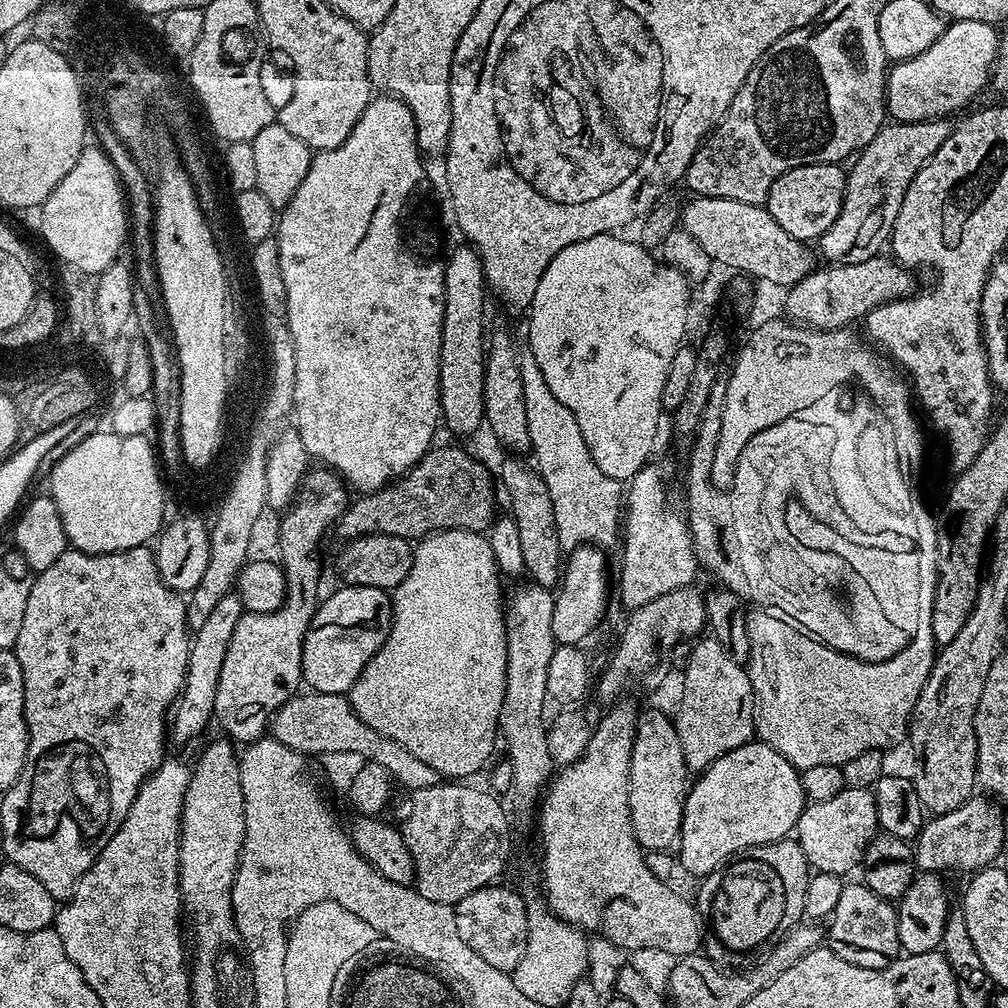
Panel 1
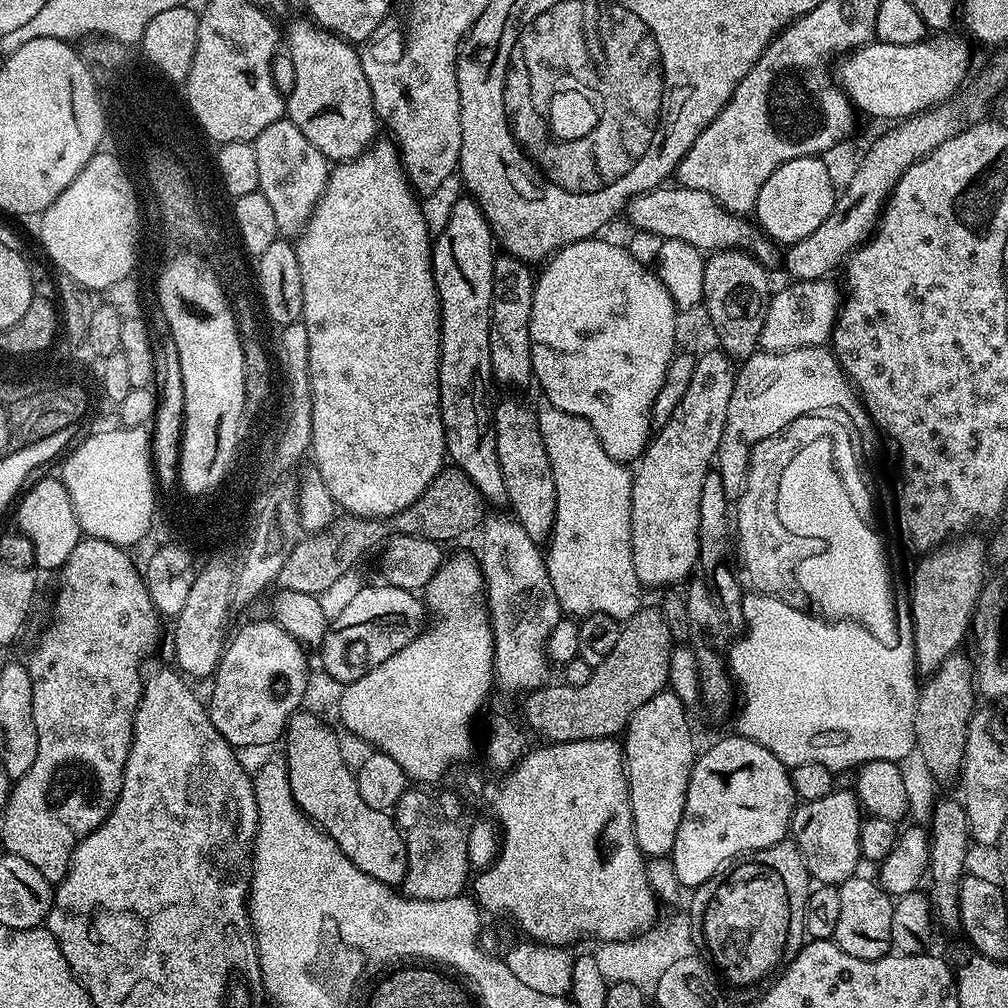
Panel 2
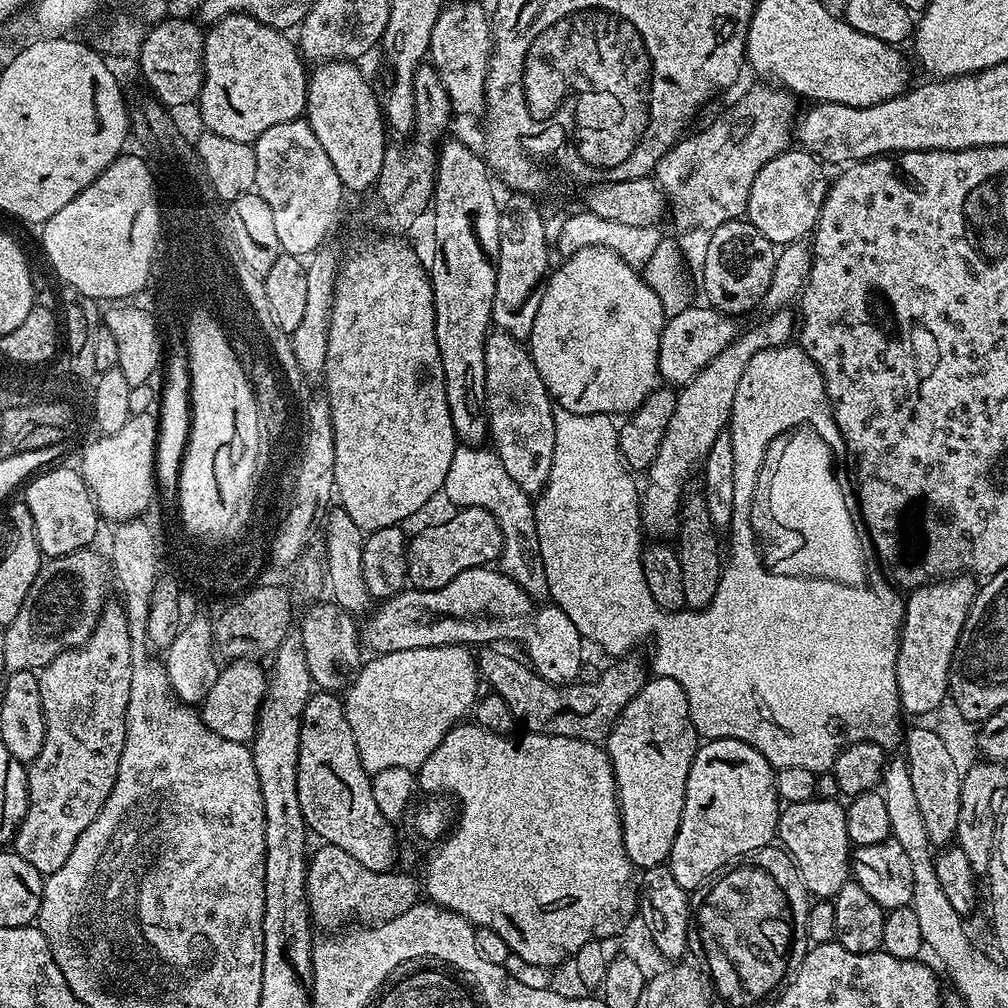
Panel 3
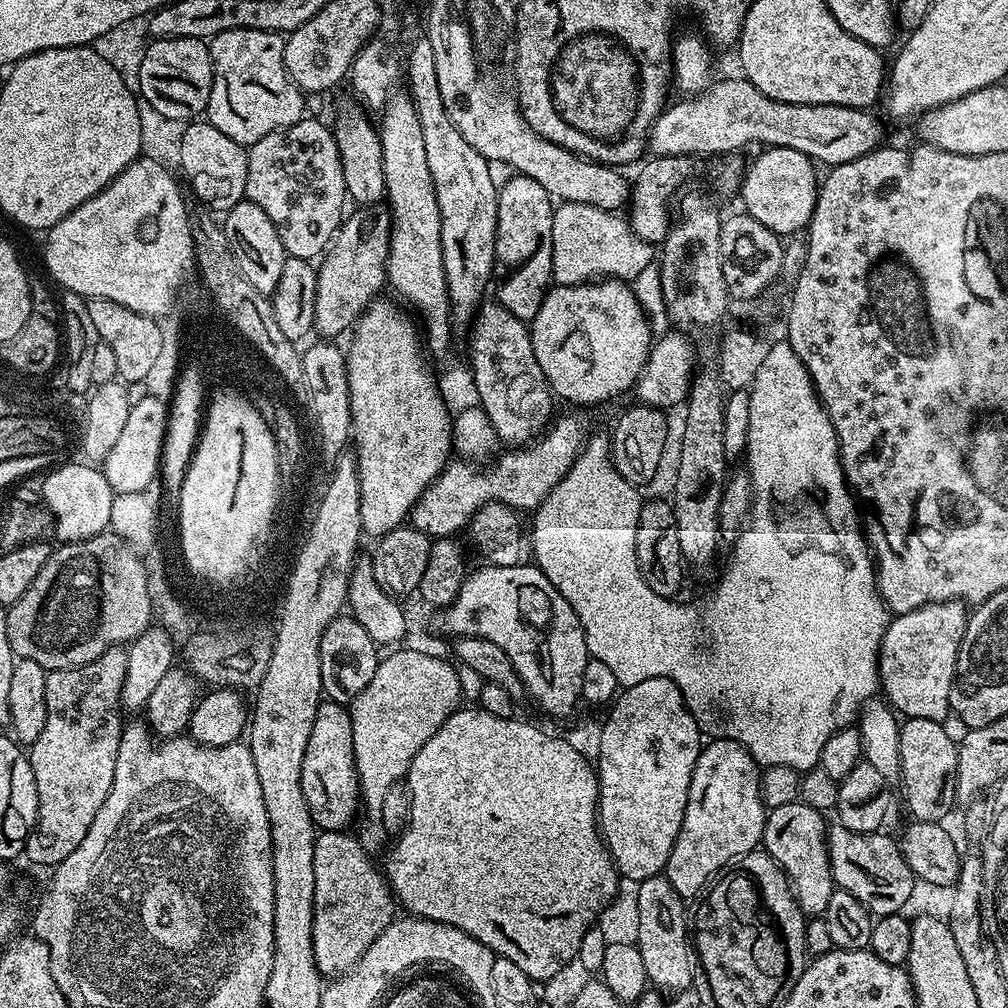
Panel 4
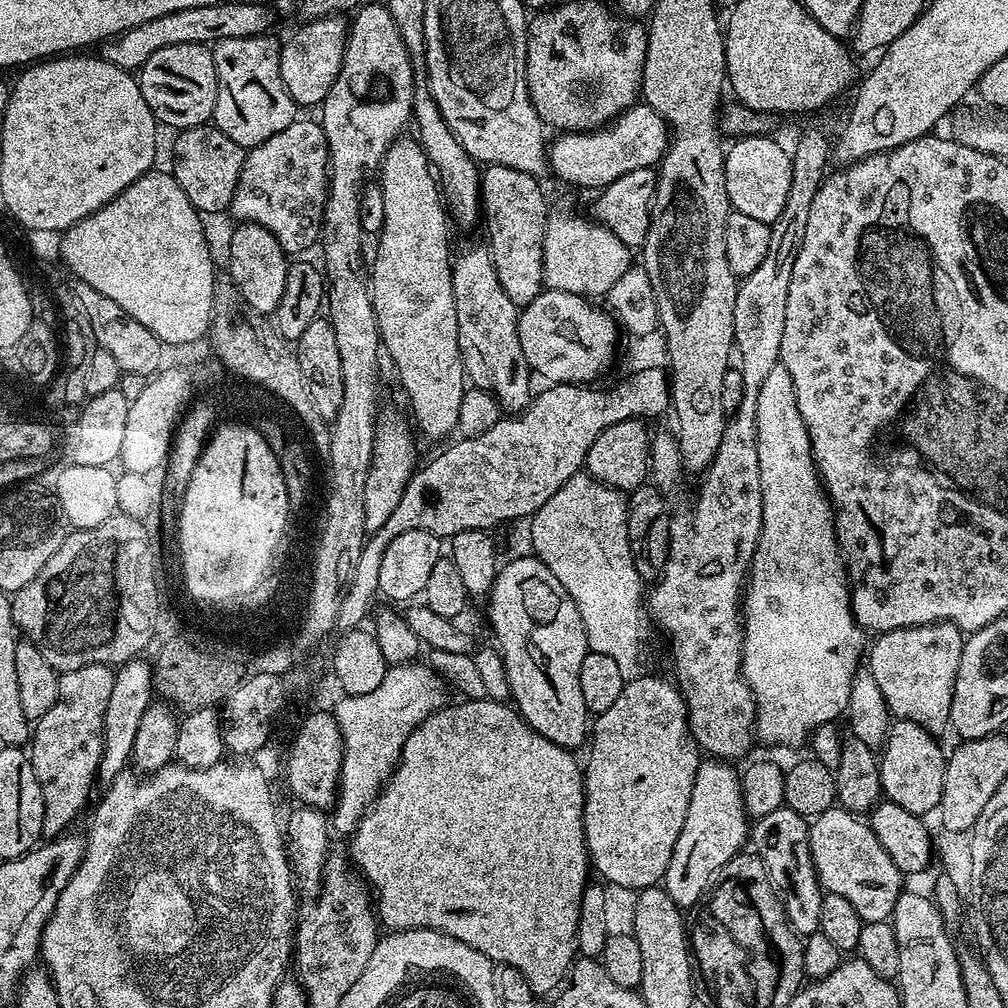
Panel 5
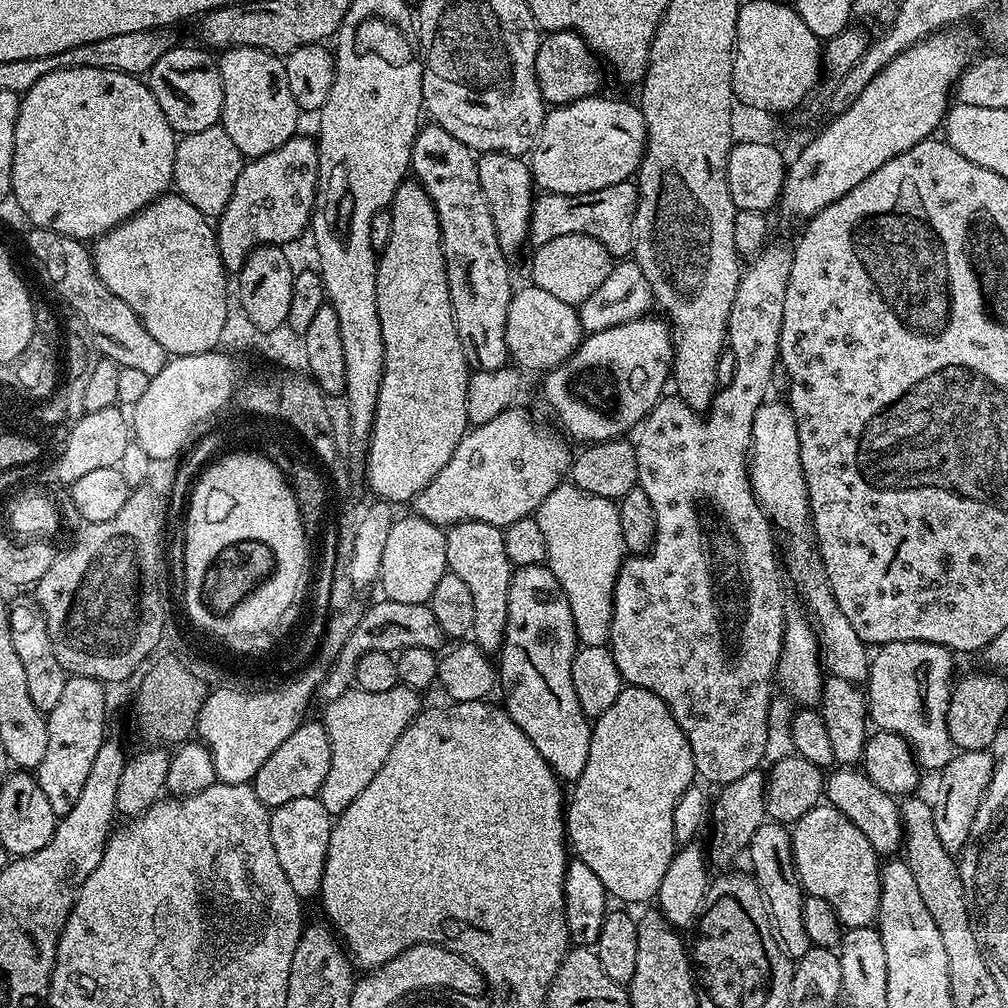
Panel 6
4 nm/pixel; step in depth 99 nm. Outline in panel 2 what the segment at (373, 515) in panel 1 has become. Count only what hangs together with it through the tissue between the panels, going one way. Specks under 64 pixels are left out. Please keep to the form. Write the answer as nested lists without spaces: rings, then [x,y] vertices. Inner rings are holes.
[[[445,468],[434,482],[406,510],[391,517],[395,533],[406,536],[422,536],[429,540],[445,542],[452,540],[483,523],[486,516],[486,501],[472,480],[457,468]],[[351,514],[335,517],[327,528],[302,537],[293,550],[288,552],[286,562],[282,564],[282,569],[279,570],[277,587],[281,591],[288,589],[315,596],[322,595],[322,592],[328,591],[366,552],[376,545],[377,547],[383,545],[389,539],[392,530],[389,530],[387,524],[389,523],[385,519],[379,517],[366,519],[364,516],[353,516]]]

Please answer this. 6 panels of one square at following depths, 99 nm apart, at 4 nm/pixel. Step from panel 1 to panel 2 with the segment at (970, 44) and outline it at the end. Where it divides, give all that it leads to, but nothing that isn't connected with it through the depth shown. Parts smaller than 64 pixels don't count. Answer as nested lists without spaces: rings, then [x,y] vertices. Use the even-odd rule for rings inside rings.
[[[936,34],[931,37],[933,40],[925,38],[906,46],[869,42],[839,61],[838,83],[851,100],[853,109],[860,111],[861,108],[868,116],[891,122],[917,116],[953,97],[950,95],[968,72],[969,41],[963,35],[952,35]]]

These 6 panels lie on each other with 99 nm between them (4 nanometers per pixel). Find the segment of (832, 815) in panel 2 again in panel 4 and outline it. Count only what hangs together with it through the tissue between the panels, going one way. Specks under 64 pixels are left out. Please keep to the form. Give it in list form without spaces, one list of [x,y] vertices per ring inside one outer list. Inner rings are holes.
[[[803,802],[778,806],[764,818],[763,851],[773,856],[780,869],[788,875],[788,884],[796,895],[798,906],[808,918],[823,917],[834,891],[824,819],[825,813]]]

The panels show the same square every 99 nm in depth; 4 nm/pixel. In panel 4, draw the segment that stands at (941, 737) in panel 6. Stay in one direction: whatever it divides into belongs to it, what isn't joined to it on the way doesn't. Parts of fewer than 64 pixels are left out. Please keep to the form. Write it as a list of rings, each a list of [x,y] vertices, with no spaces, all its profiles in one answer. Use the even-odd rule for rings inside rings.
[[[947,600],[889,619],[880,643],[879,687],[885,692],[887,703],[901,717],[947,721],[950,716],[948,699],[956,682],[956,659],[968,617],[961,601]]]

